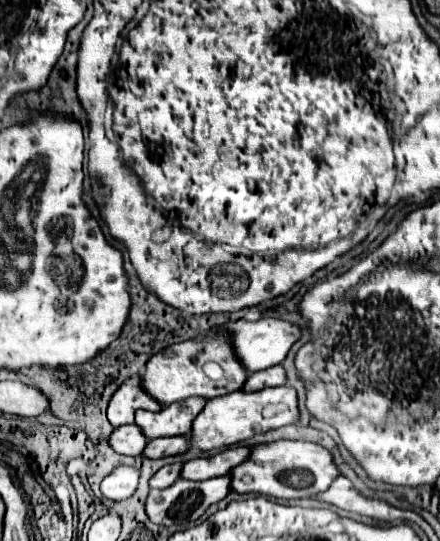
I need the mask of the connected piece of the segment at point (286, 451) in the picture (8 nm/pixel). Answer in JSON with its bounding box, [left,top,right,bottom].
[230,440,338,498]

